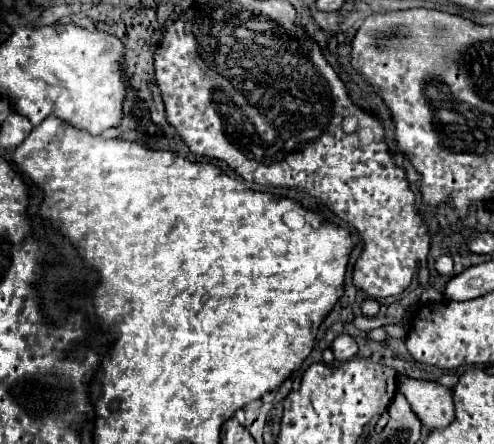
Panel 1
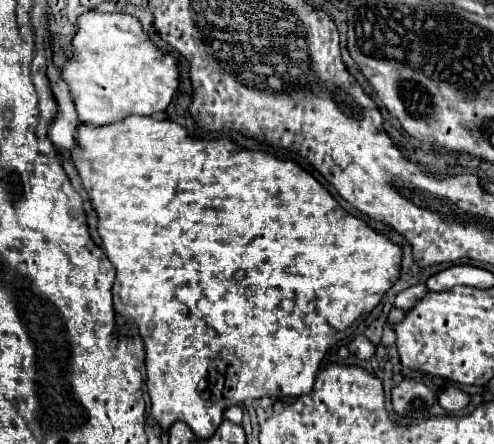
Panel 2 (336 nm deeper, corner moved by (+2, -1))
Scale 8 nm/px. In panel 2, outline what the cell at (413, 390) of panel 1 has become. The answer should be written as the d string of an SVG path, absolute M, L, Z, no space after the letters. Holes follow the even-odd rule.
M444 387L438 393L438 403L446 411L460 411L468 405L468 401L470 401L470 397L464 391L456 389L456 387Z

